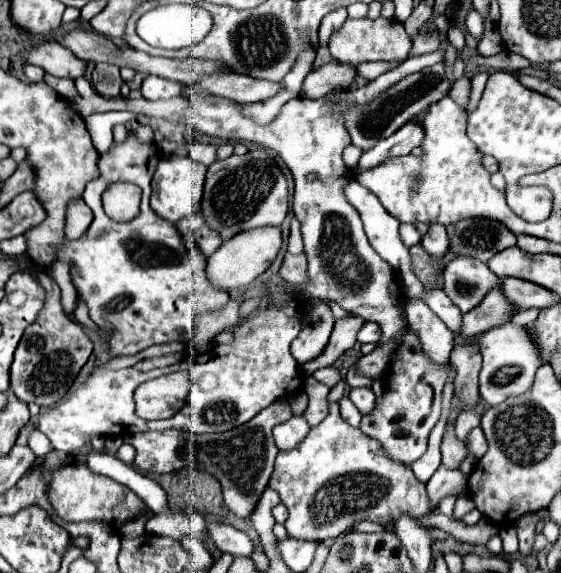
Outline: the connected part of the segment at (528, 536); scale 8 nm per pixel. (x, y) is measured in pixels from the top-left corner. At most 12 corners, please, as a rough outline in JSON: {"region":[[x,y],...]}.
{"region":[[537,514],[521,516],[515,522],[519,554],[529,556],[533,546]]}

